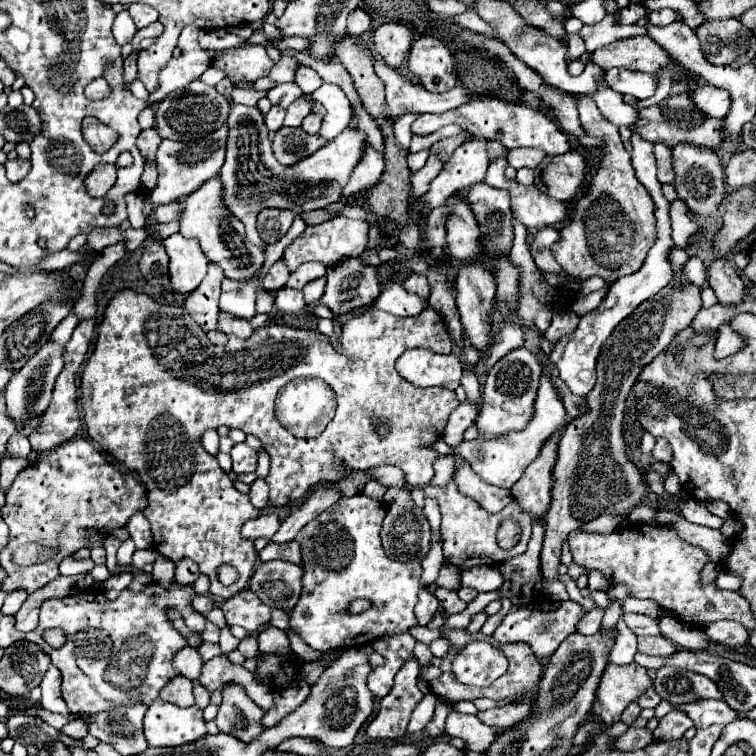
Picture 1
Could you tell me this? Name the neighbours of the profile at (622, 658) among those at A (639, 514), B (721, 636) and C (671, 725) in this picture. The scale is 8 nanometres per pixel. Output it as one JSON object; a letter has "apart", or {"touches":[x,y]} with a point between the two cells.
{"A":"apart","B":"apart","C":"apart"}

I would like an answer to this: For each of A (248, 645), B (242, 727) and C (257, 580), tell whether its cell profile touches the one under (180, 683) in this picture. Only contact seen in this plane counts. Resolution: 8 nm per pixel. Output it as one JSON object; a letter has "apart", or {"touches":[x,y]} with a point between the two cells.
{"A":"apart","B":"apart","C":"apart"}

